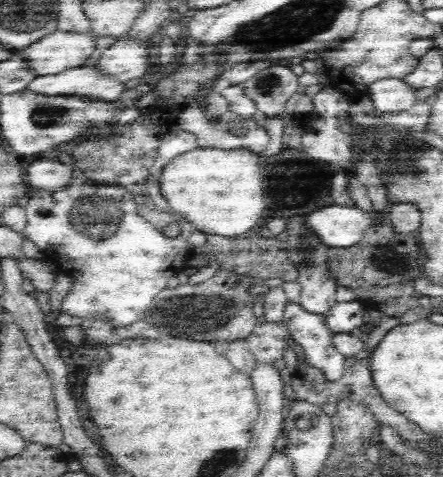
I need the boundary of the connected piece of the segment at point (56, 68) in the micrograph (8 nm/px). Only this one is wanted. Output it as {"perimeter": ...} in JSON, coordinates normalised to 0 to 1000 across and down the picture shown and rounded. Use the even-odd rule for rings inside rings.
{"perimeter":[[[129,61],[43,111],[81,157],[126,157],[190,136],[217,111],[217,80],[210,65],[167,69]]]}

